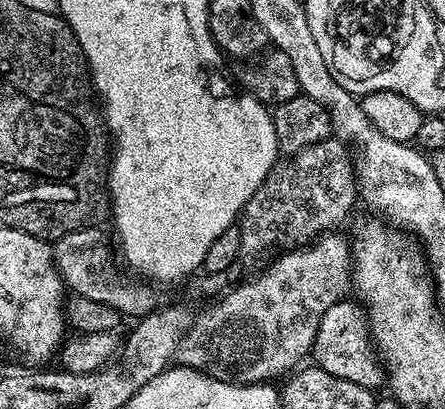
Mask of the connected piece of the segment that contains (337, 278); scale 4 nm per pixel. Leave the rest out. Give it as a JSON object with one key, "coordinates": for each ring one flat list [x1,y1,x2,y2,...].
{"coordinates":[[338,232,324,233,311,246,301,248,294,248,290,251,284,252,278,261,276,261,264,274,258,278,246,282,238,287,235,285,229,289,220,299,217,299,216,304,206,309,199,317,198,315,193,319,191,326,186,331,185,337,179,346,178,358,179,361,194,370,204,371,213,378,222,378,226,381,241,382,243,384,256,382,270,382,274,377,283,377,286,373,293,371,300,363,298,363,305,355,306,357,313,351,313,344,315,342,316,328,319,327,320,317,324,312,332,306,332,304,341,301,345,297,345,290,349,289,352,280,352,252,349,241,344,237,338,235]]}

